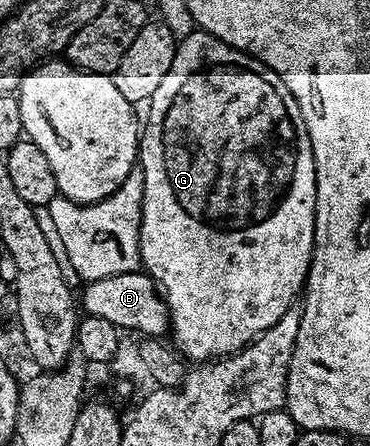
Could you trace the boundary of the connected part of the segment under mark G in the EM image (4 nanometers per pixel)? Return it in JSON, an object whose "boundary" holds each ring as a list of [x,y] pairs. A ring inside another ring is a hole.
{"boundary":[[[195,31],[191,35],[180,38],[175,51],[175,59],[171,59],[171,71],[167,71],[167,75],[163,75],[163,83],[159,83],[159,87],[155,87],[155,95],[149,98],[147,108],[149,108],[149,114],[143,117],[143,128],[139,133],[139,165],[140,168],[145,170],[145,194],[143,195],[143,211],[141,212],[141,263],[144,272],[158,282],[163,290],[165,303],[169,307],[171,341],[177,352],[181,354],[182,358],[188,359],[190,362],[193,360],[193,363],[208,363],[227,357],[231,353],[239,352],[259,335],[263,335],[263,331],[275,327],[275,323],[279,323],[279,319],[283,319],[287,310],[294,308],[296,301],[293,300],[296,297],[298,300],[299,294],[305,288],[305,276],[309,274],[309,264],[313,258],[313,236],[315,235],[315,159],[311,151],[311,139],[307,135],[307,127],[303,123],[299,103],[291,95],[285,81],[279,79],[279,75],[275,71],[271,71],[257,58],[250,57],[249,54],[241,52],[240,49],[232,49],[227,43],[223,43],[219,38],[204,31]]]}

